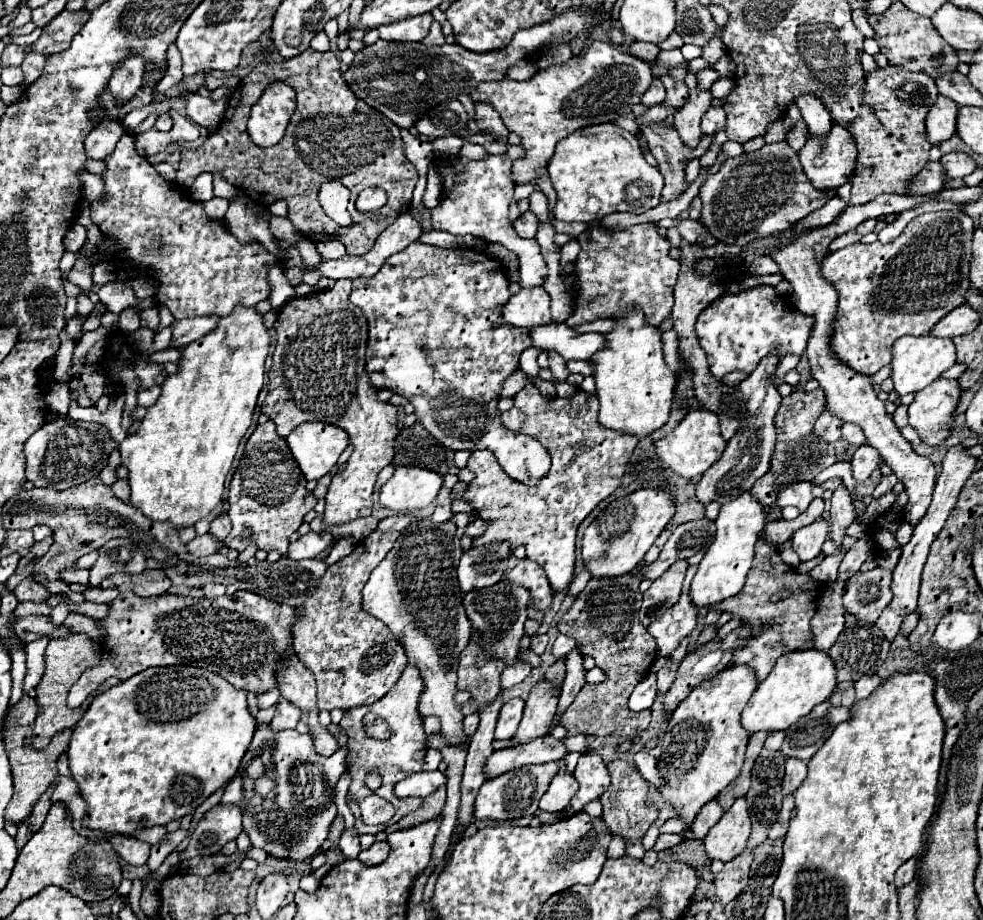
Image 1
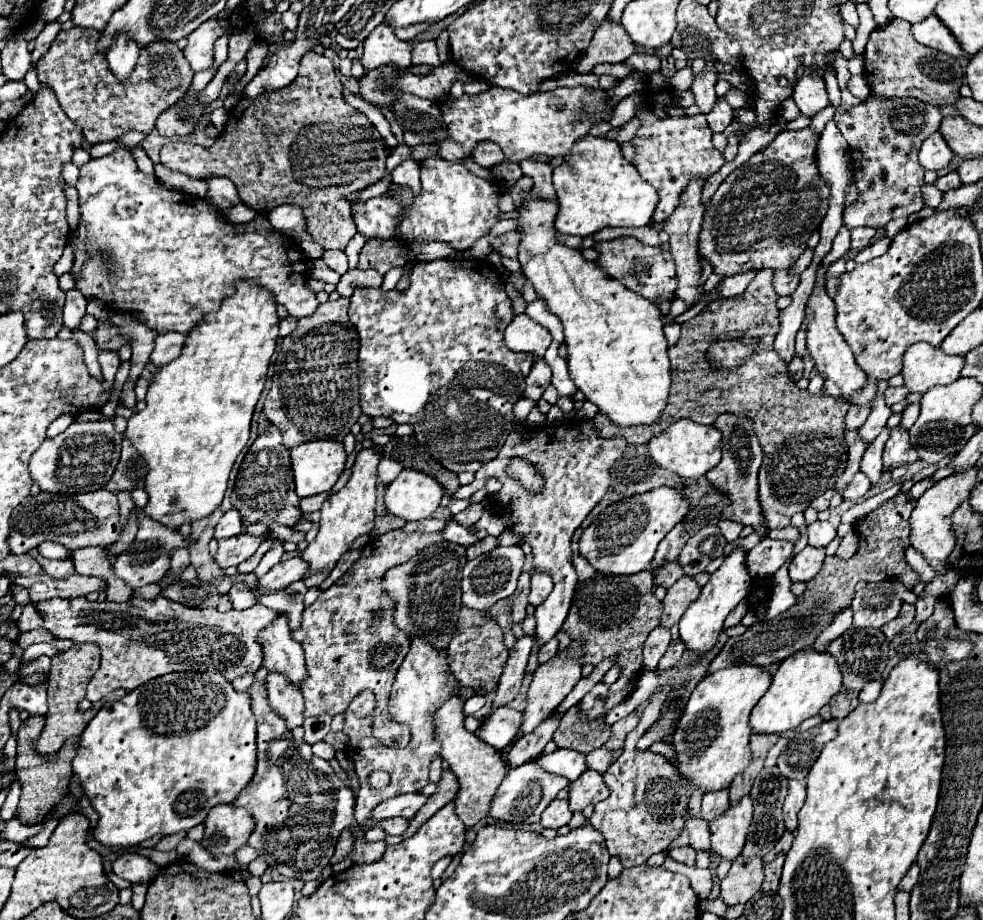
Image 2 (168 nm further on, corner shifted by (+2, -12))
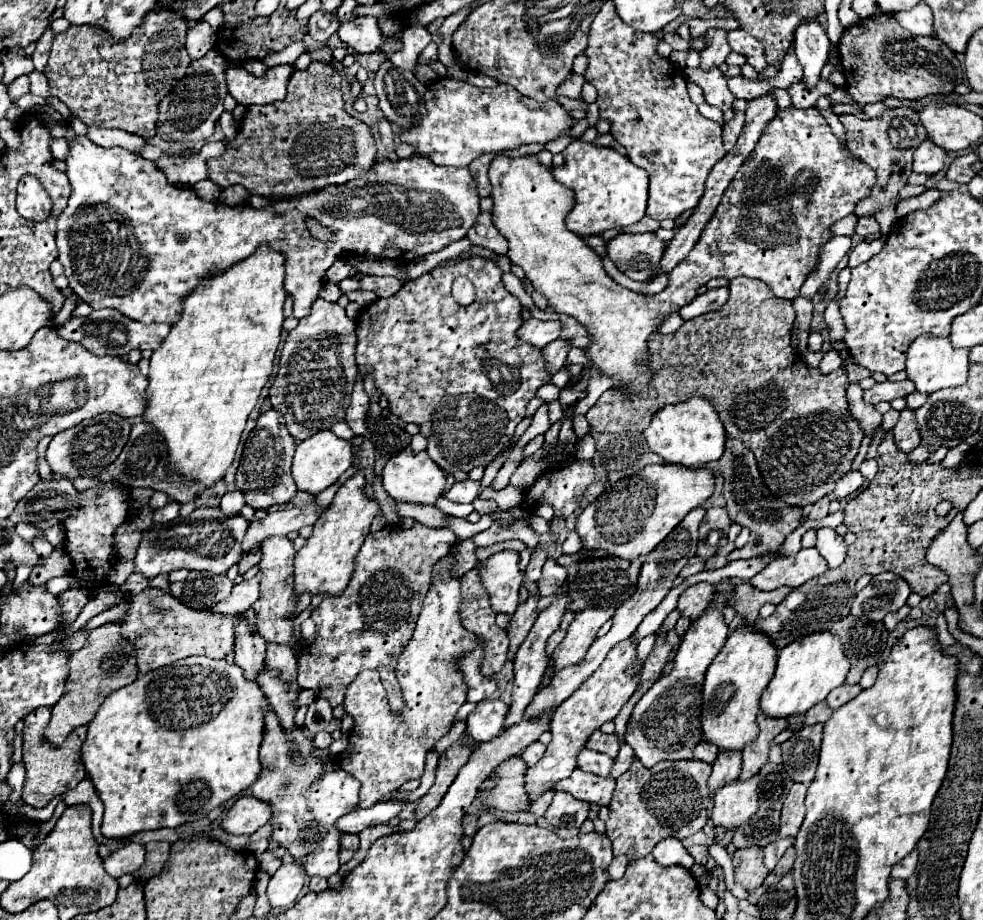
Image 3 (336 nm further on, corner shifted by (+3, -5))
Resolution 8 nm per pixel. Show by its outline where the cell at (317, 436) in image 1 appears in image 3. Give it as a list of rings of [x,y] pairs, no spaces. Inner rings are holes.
[[[322,431],[322,433],[316,433],[296,445],[292,475],[294,475],[294,481],[300,491],[306,491],[310,495],[318,495],[326,487],[336,483],[338,477],[352,465],[352,461],[354,461],[352,443],[336,437],[332,431]]]

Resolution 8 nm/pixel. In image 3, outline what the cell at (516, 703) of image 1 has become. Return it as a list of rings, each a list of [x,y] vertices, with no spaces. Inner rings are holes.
[[[488,699],[480,701],[476,709],[468,715],[468,735],[476,743],[486,743],[488,739],[494,739],[504,731],[504,717],[508,707],[500,699]]]

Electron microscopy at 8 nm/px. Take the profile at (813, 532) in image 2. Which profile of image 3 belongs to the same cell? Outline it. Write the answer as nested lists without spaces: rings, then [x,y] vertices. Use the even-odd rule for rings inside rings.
[[[822,527],[816,533],[818,533],[816,549],[820,551],[820,555],[828,561],[830,569],[840,567],[846,559],[846,553],[848,553],[848,545],[844,543],[844,539],[838,537],[838,533],[830,527]]]

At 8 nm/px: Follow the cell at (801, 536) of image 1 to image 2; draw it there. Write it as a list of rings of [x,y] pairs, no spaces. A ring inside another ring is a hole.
[[[805,546],[795,558],[791,560],[789,566],[789,578],[793,582],[809,582],[821,568],[821,562],[825,558],[825,548],[815,548],[815,546]]]

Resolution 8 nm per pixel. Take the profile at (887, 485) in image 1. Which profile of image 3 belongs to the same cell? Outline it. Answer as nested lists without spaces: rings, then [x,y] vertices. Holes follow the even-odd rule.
[[[922,443],[922,445],[918,445],[918,447],[908,455],[908,459],[910,459],[912,463],[924,463],[930,455],[932,455],[932,453],[928,451],[928,445]]]

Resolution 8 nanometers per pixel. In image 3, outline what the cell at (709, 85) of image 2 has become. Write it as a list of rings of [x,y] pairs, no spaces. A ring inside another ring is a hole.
[[[714,27],[714,29],[708,29],[706,33],[706,39],[708,39],[708,47],[700,53],[700,69],[708,69],[708,67],[718,67],[724,63],[726,55],[732,51],[730,45],[728,45],[728,39],[726,39],[726,29],[720,29],[720,27]]]

